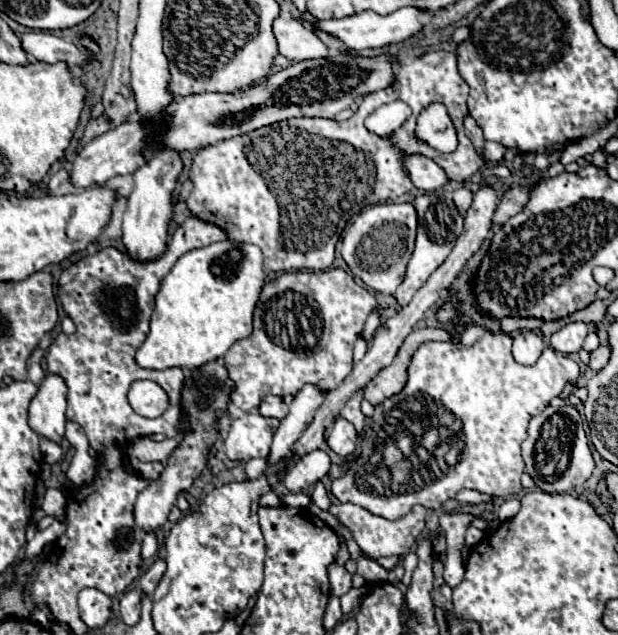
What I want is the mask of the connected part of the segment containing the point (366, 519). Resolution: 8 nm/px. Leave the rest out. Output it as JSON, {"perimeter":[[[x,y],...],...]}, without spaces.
{"perimeter":[[[355,503],[333,505],[329,509],[329,513],[333,513],[343,525],[347,525],[351,529],[351,533],[353,533],[353,537],[355,537],[355,541],[361,547],[363,553],[367,553],[371,559],[379,559],[379,557],[391,557],[391,555],[403,557],[415,547],[419,535],[425,529],[425,513],[427,513],[427,509],[421,507],[421,505],[415,505],[405,517],[401,517],[397,521],[389,521],[385,517],[373,515],[371,511],[355,505]]]}

